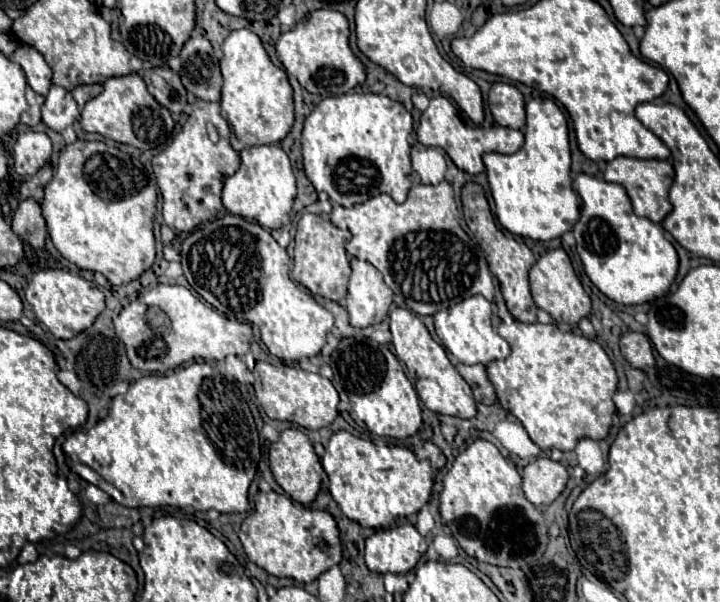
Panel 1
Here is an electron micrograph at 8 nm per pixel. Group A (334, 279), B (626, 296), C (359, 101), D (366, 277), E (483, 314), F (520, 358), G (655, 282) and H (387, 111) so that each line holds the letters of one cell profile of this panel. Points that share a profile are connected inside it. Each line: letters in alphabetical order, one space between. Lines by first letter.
A
B G
C H
D
E
F

